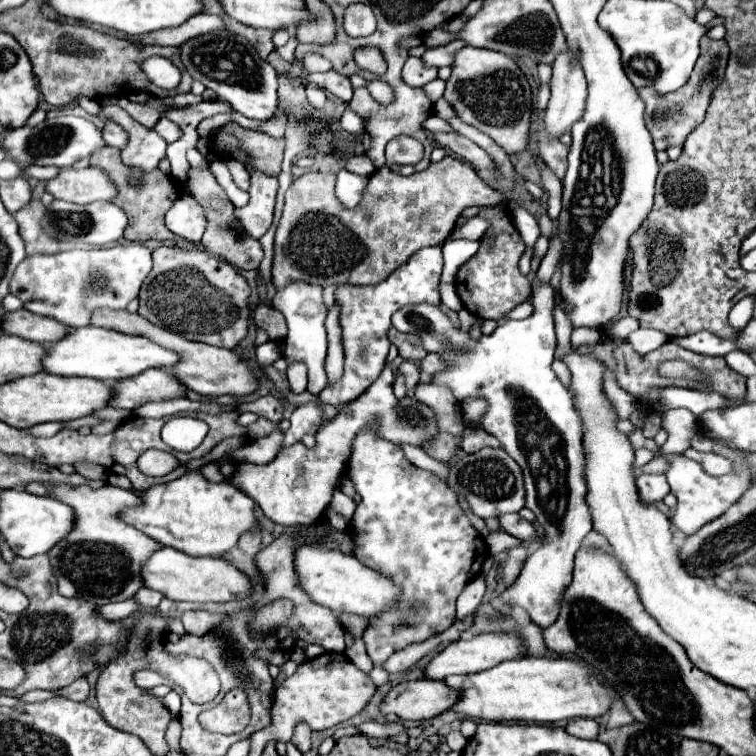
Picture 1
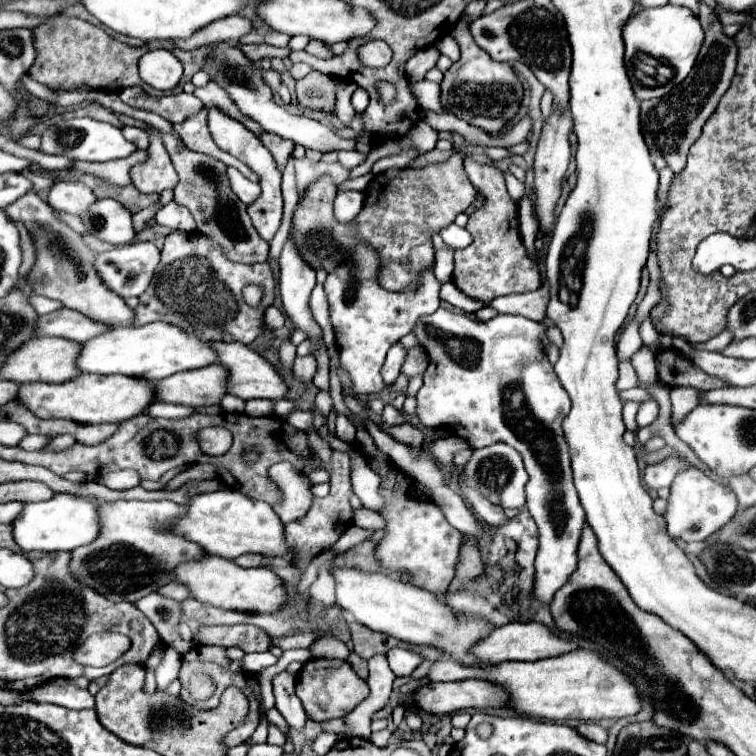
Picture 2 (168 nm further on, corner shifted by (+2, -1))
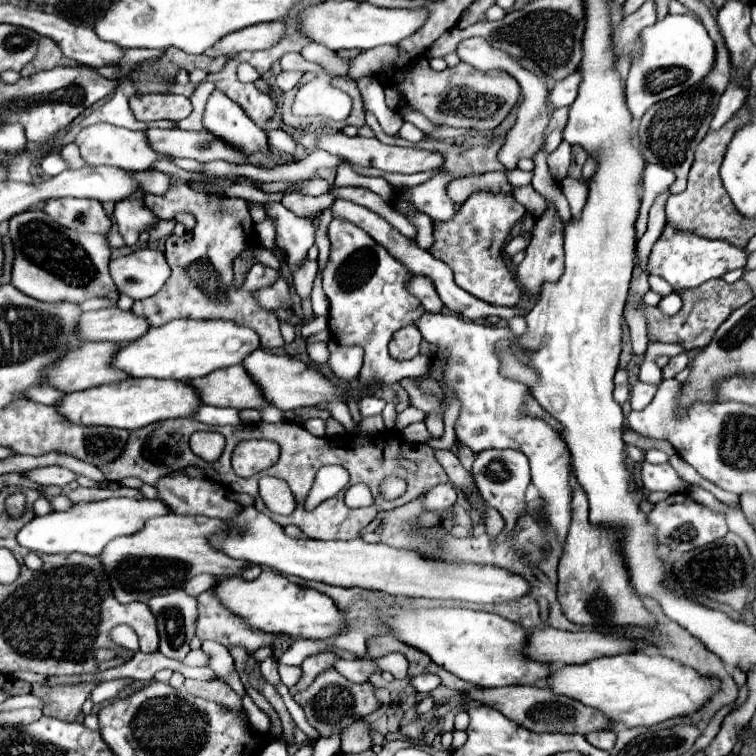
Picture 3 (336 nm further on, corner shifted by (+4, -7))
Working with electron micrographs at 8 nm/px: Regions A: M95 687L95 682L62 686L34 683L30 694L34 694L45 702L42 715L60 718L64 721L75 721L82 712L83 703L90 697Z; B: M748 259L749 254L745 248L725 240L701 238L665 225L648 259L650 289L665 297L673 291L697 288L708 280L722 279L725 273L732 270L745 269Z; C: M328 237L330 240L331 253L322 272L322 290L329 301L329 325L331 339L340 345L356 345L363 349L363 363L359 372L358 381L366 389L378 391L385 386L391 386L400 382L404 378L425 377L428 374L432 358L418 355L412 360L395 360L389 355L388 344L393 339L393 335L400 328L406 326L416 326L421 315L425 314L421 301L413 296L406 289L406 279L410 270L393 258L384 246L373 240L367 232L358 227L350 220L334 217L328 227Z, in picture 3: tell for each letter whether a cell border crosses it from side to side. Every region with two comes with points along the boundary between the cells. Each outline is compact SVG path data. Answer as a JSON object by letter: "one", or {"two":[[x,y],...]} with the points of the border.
{"A":"one","B":{"two":[[650,275],[656,274],[661,276],[674,290]]},"C":"one"}

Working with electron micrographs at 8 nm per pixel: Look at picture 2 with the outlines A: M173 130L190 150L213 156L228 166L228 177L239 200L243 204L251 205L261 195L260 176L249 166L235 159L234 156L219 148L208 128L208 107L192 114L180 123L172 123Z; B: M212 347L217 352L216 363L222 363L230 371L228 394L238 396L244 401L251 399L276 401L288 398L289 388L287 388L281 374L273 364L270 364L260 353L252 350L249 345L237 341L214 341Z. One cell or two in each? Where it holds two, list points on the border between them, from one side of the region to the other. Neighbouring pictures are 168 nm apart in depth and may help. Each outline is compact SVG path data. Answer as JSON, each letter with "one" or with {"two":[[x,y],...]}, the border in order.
{"A":{"two":[[228,167],[235,167],[246,177],[259,183]]},"B":"one"}

